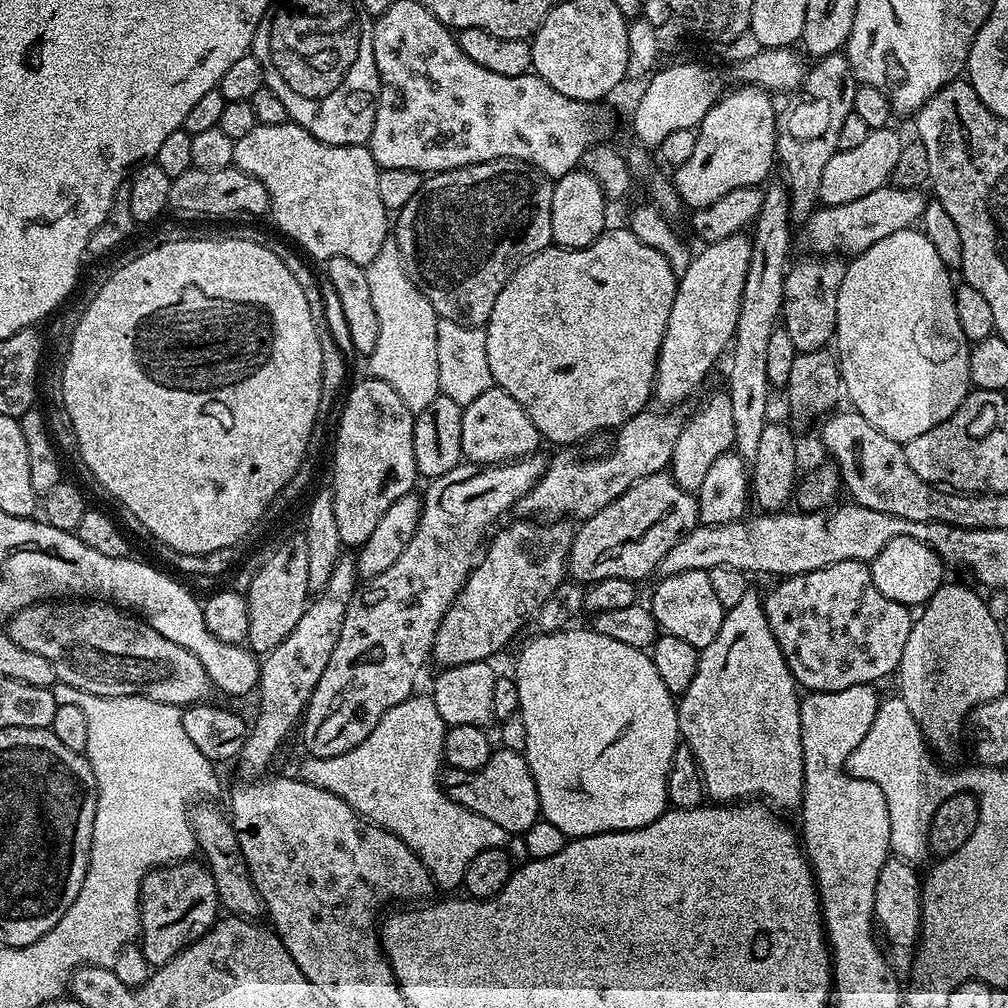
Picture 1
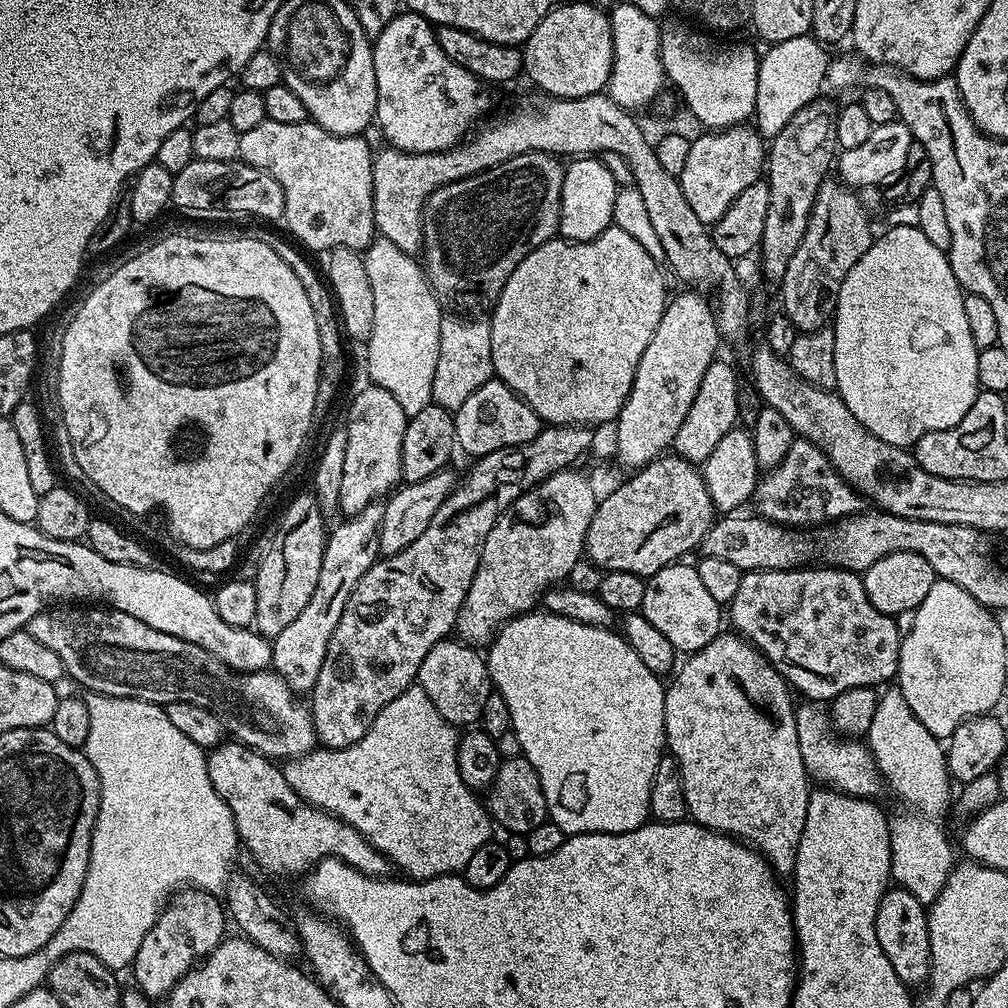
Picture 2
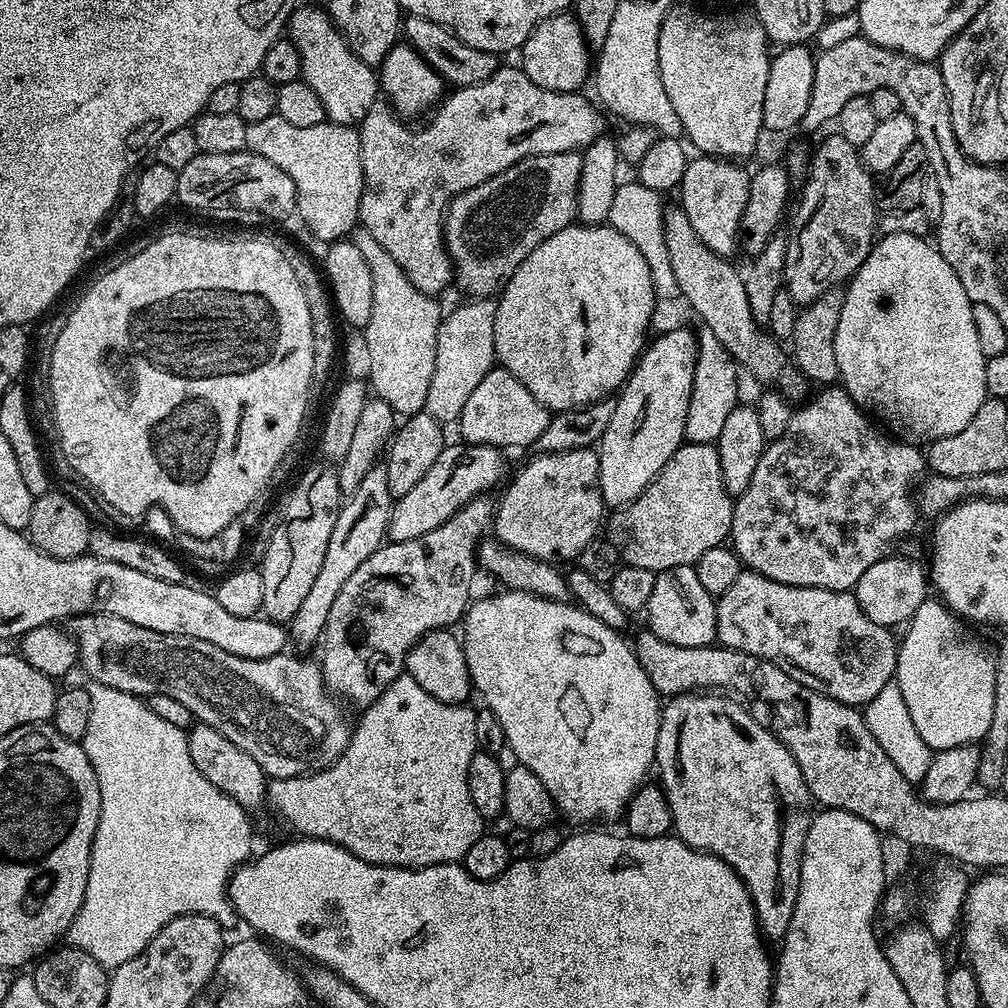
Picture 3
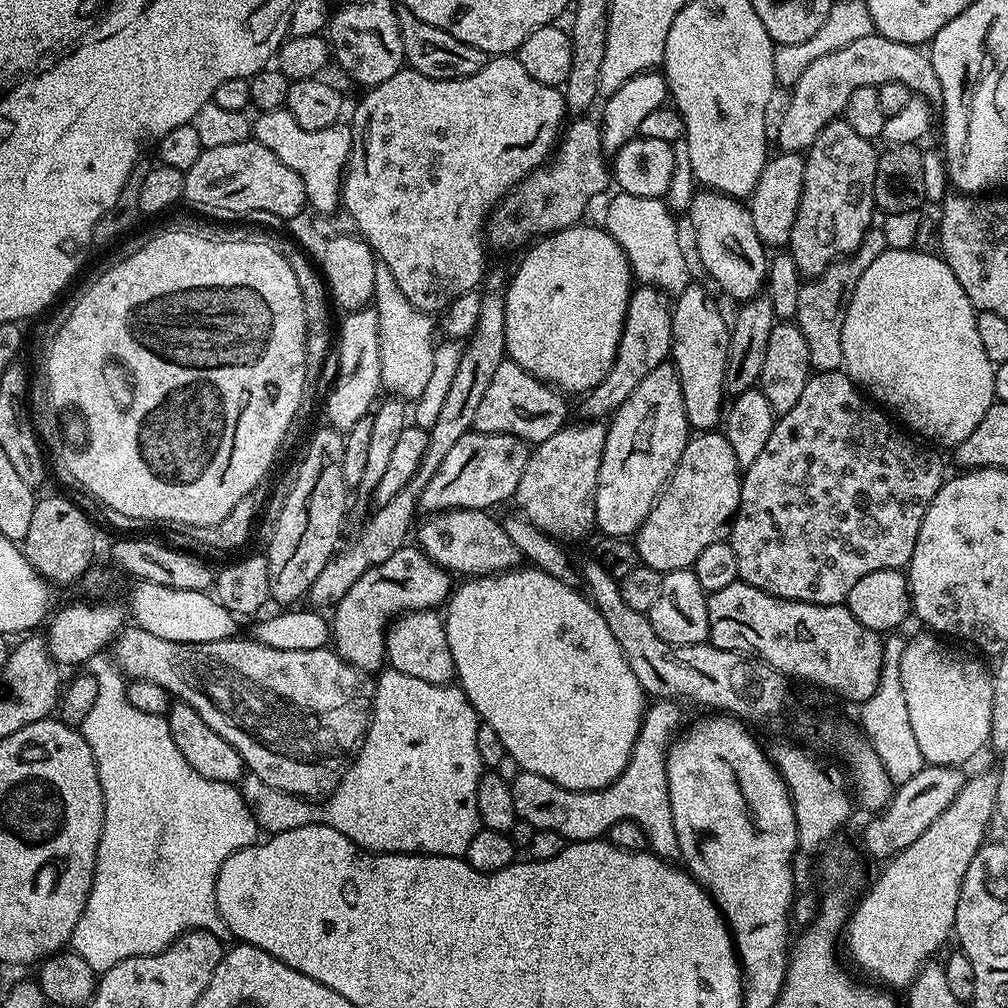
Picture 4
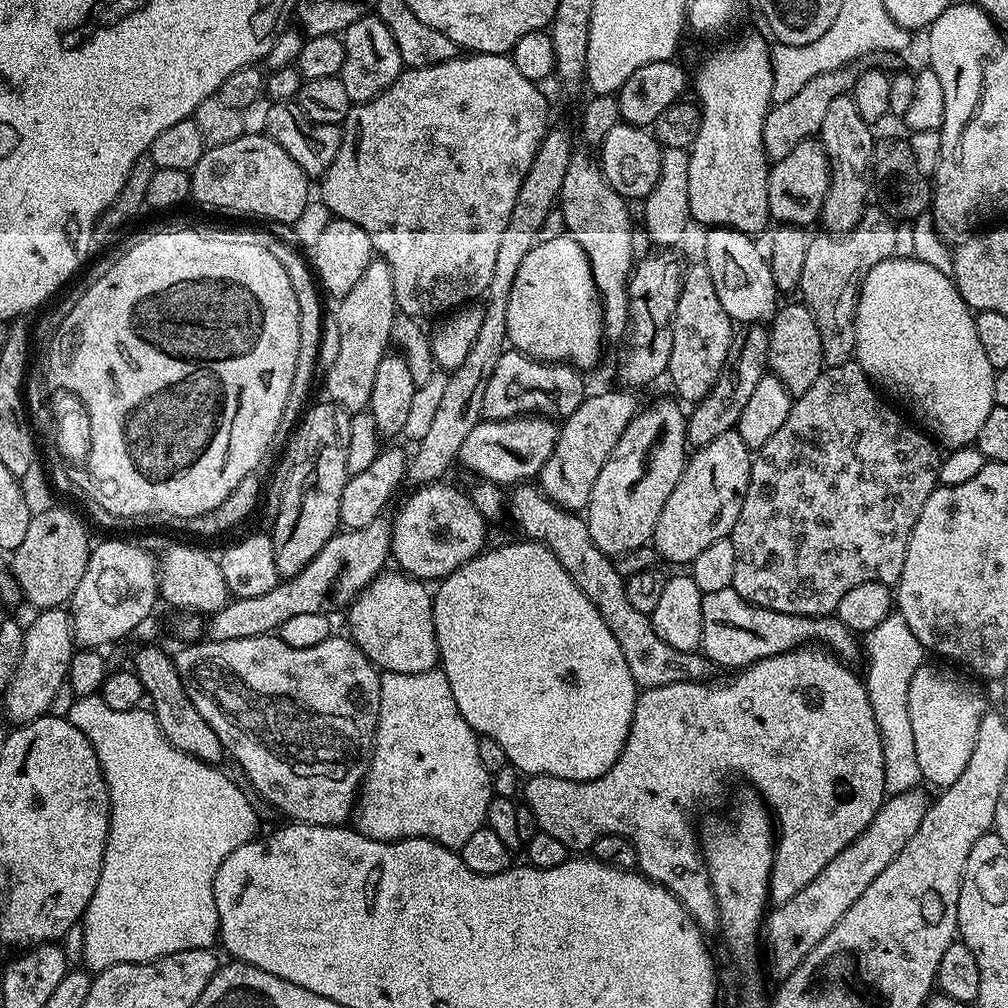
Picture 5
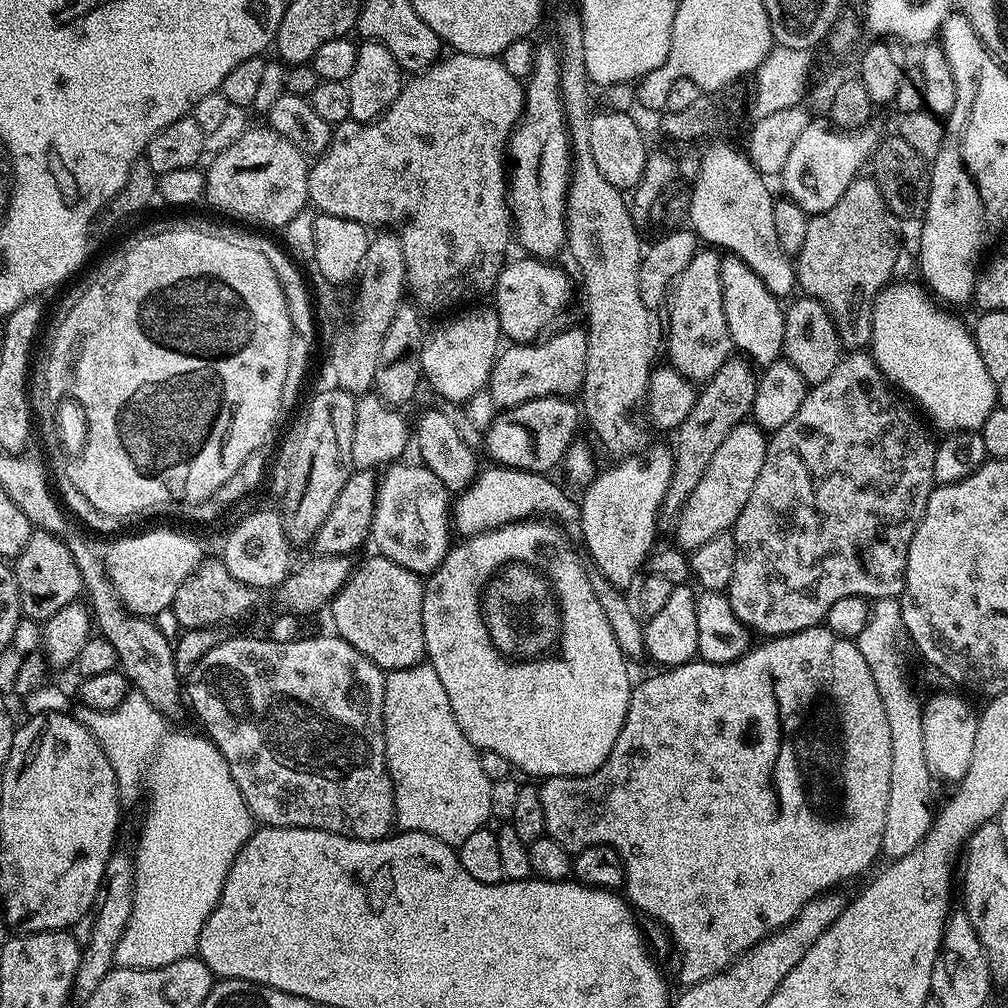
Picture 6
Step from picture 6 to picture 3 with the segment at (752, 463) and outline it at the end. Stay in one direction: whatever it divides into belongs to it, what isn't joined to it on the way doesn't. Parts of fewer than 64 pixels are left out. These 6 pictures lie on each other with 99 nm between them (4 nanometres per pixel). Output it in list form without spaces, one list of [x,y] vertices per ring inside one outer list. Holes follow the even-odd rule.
[[[685,442],[672,455],[670,462],[662,466],[652,485],[641,496],[607,517],[606,536],[620,551],[621,561],[630,566],[643,566],[645,570],[655,573],[665,572],[674,566],[695,566],[706,550],[721,547],[729,539],[733,503],[733,497],[729,496],[722,482],[722,462],[718,458],[715,444]]]

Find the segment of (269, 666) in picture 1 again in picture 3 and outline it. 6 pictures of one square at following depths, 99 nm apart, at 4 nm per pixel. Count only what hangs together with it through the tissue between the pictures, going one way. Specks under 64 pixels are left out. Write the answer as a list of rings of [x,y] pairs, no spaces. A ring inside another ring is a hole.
[[[377,462],[370,470],[366,470],[366,478],[358,482],[358,490],[350,493],[340,505],[340,513],[326,546],[326,558],[318,570],[318,579],[307,592],[302,606],[298,606],[298,614],[294,614],[290,621],[290,640],[293,645],[308,648],[323,637],[324,627],[330,618],[330,606],[334,606],[338,590],[342,590],[350,574],[354,574],[354,570],[358,570],[358,566],[362,566],[362,562],[366,562],[366,558],[370,558],[370,554],[374,554],[385,543],[393,503],[390,481],[386,479],[386,466],[383,462]]]

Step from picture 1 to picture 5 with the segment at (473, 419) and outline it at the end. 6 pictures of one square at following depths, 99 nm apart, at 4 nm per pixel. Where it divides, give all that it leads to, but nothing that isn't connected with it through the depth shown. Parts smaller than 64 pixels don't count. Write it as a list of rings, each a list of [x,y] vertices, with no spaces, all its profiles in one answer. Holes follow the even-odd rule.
[[[506,350],[486,382],[486,395],[482,397],[484,420],[512,420],[515,416],[547,416],[562,422],[578,406],[582,406],[586,389],[579,371],[570,364],[545,364],[532,360],[515,350]]]

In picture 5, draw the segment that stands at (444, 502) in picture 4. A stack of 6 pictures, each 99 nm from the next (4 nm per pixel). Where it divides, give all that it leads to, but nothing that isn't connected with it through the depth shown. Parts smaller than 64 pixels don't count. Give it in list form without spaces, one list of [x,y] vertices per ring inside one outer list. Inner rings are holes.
[[[515,416],[512,420],[484,420],[478,426],[474,426],[466,442],[462,442],[458,460],[481,481],[501,486],[523,484],[539,477],[546,458],[550,458],[554,450],[559,433],[557,421],[547,416]]]

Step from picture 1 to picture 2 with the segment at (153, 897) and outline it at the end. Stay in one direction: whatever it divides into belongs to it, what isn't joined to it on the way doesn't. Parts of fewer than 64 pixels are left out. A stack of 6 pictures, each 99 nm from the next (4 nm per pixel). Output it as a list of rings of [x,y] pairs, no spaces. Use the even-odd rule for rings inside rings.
[[[181,888],[179,892],[172,893],[150,934],[142,938],[138,954],[132,959],[130,973],[136,979],[133,980],[135,987],[152,1002],[167,996],[188,971],[226,939],[224,920],[226,924],[225,905],[213,893],[200,888]]]

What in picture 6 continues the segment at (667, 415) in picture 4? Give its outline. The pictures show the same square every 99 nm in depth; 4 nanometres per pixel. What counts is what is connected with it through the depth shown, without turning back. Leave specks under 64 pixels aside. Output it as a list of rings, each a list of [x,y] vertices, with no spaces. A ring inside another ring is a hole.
[[[660,444],[654,445],[653,448],[648,446],[633,455],[623,457],[617,463],[620,464],[617,468],[608,468],[605,472],[603,469],[592,483],[583,489],[584,500],[579,501],[580,536],[588,547],[587,559],[592,559],[596,563],[595,571],[607,578],[616,588],[631,589],[654,551],[652,543],[656,540],[656,520],[661,519],[660,504],[664,501],[668,489],[673,463],[671,447],[663,448]]]

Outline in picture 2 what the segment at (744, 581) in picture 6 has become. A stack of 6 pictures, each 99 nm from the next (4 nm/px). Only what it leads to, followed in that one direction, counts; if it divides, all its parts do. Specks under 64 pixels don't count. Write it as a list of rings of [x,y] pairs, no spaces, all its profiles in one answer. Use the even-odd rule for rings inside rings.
[[[797,439],[786,450],[786,458],[778,462],[776,468],[767,469],[766,475],[756,485],[754,497],[755,511],[763,519],[772,524],[783,524],[790,528],[812,530],[815,524],[831,525],[837,520],[843,520],[846,516],[857,515],[861,511],[862,497],[855,488],[851,488],[836,472],[835,466],[829,462],[826,454],[817,444],[811,444],[808,440]]]

